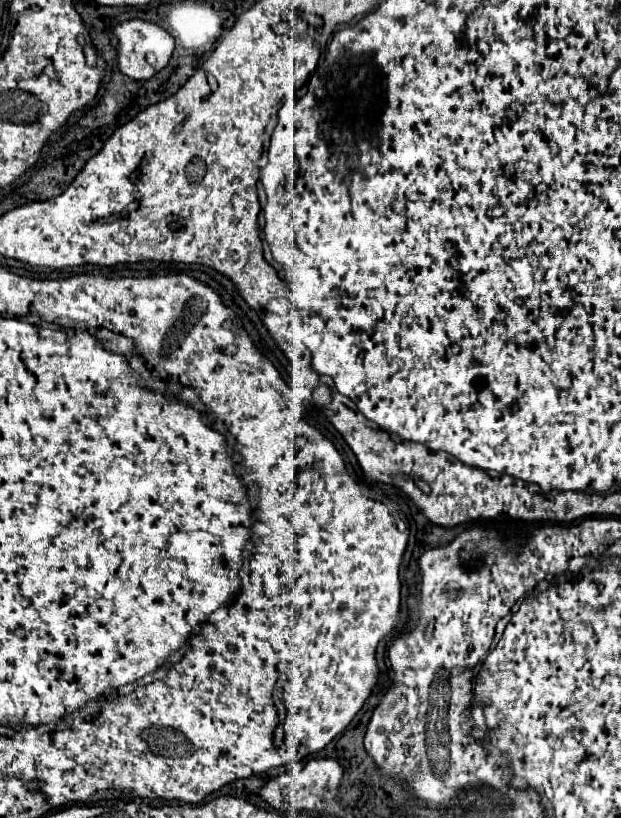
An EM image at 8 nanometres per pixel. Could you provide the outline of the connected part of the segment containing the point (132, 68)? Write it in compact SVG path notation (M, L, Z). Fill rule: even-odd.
M127 20L113 28L113 34L119 42L117 46L117 66L119 72L129 76L131 80L143 82L149 80L153 74L157 74L161 68L167 66L171 52L175 48L175 40L169 32L165 32L161 26L147 22L147 20Z

